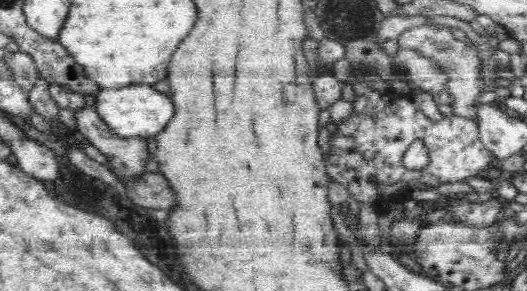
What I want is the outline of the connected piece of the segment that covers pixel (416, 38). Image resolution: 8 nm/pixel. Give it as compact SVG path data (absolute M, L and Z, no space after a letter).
M419 26L403 32L398 38L400 49L410 49L421 52L422 54L435 58L441 64L441 67L451 76L451 81L447 84L448 91L454 95L452 108L454 115L470 119L476 119L475 101L483 89L483 83L486 80L485 73L478 68L479 53L476 48L469 47L464 41L458 41L446 26L432 28L429 26Z

